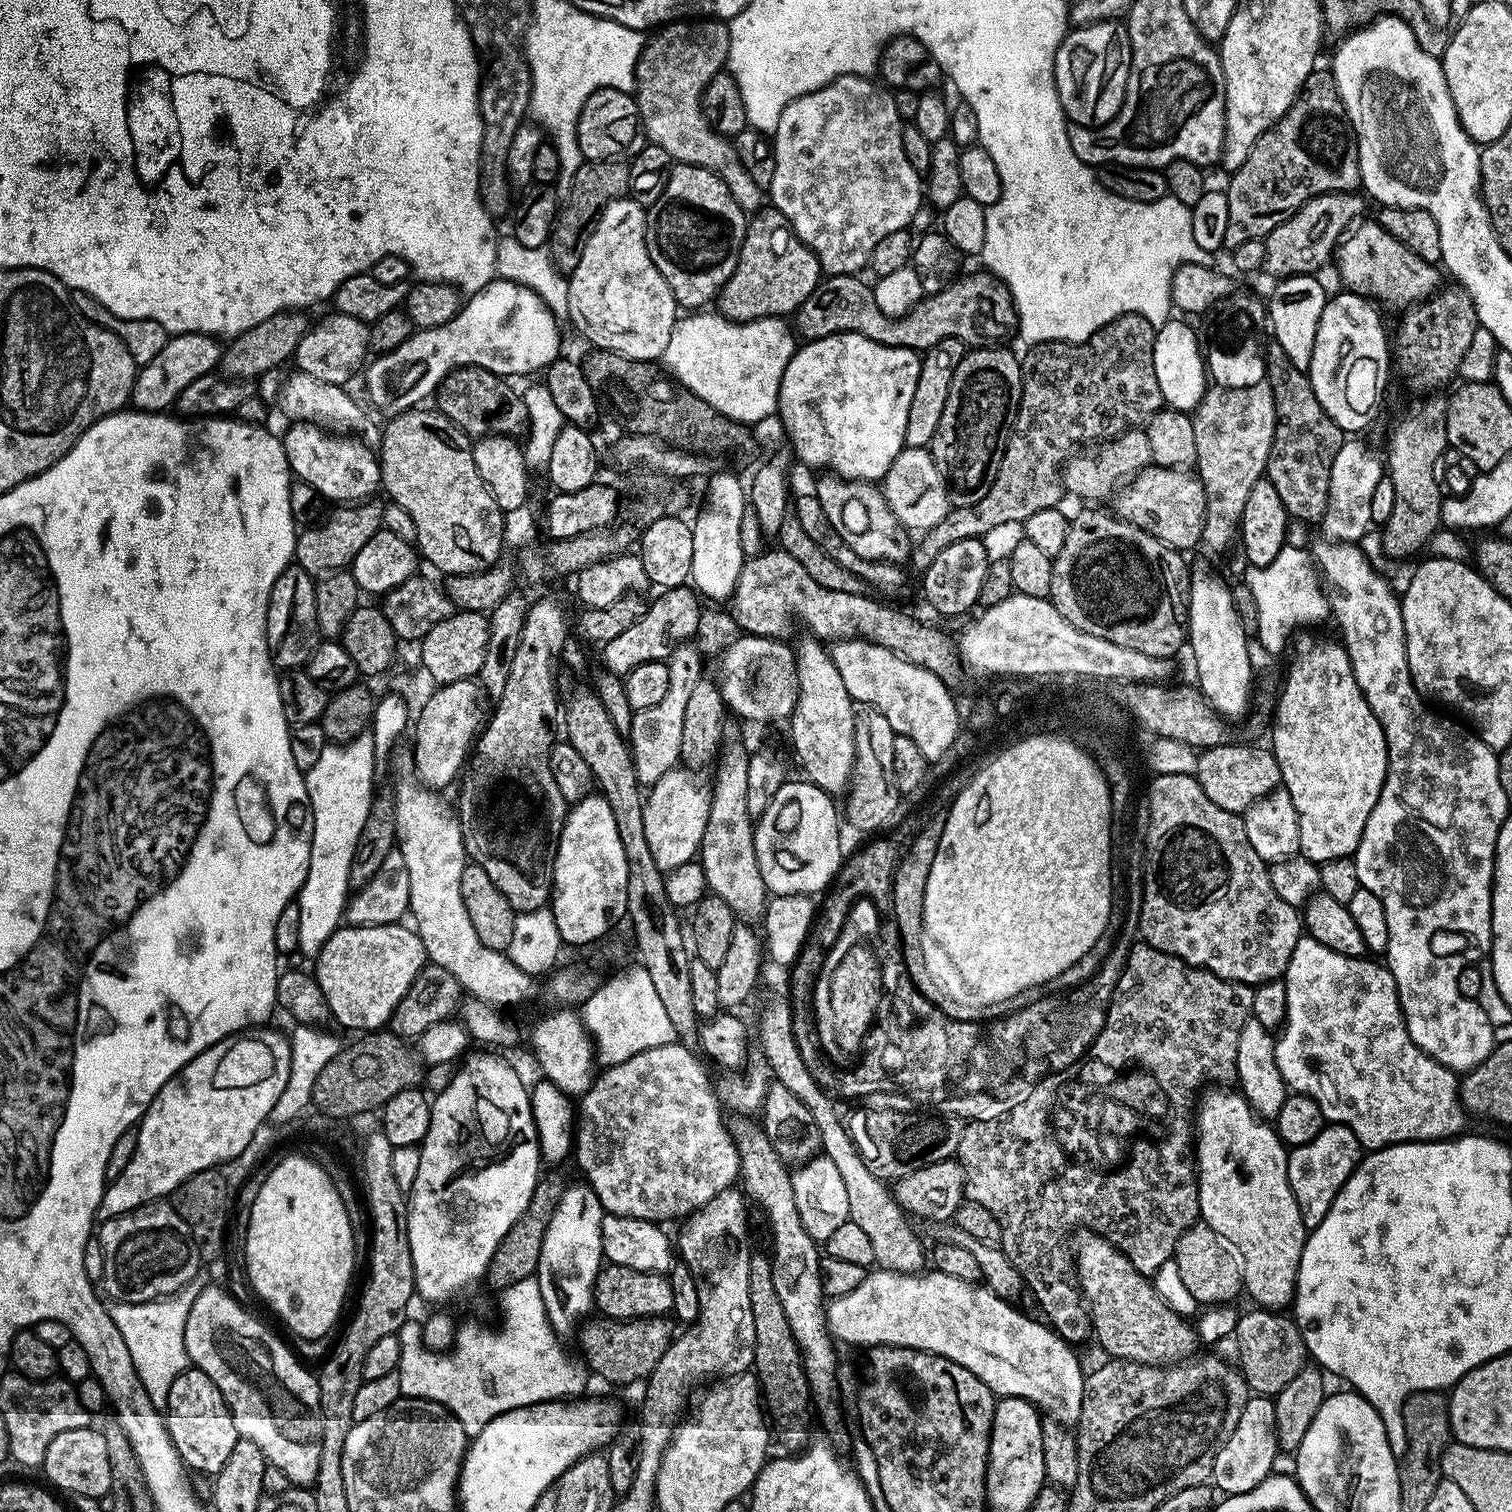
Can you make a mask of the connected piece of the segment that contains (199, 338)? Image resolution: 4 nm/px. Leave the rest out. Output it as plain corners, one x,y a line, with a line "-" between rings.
198,332
173,335
168,341
166,350
162,350
162,354
154,358
154,362
143,365
137,371
136,381
132,387
131,407
153,414
160,414
171,409
176,399
182,394
182,390
190,386
190,382
204,380
207,372
219,365
222,348
221,345
218,346
215,343
219,344
211,335

